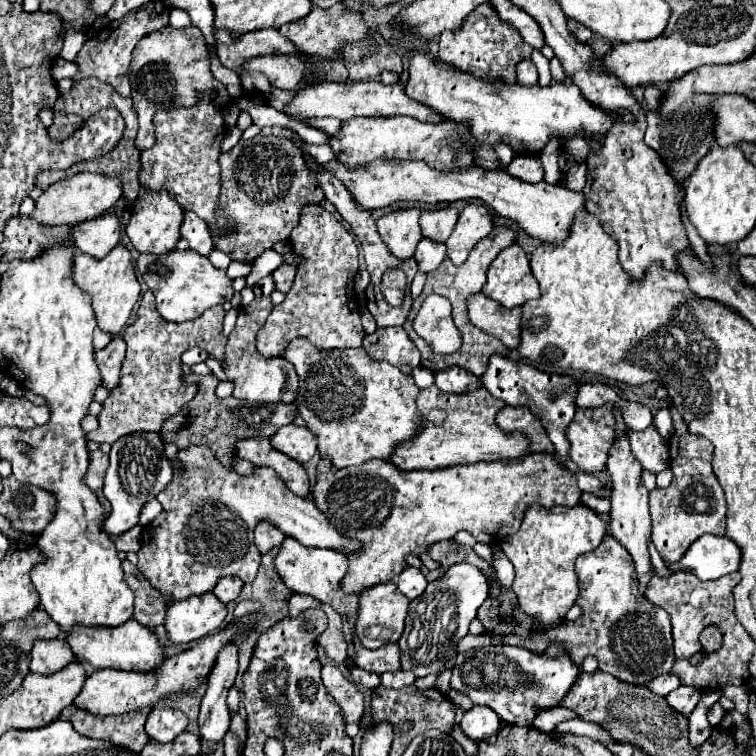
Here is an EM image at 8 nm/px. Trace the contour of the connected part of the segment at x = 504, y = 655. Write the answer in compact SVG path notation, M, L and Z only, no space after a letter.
M483 646L455 656L455 668L451 676L451 690L465 694L473 704L489 706L501 720L517 726L531 726L539 708L553 708L559 698L567 694L571 682L579 676L579 668L571 658L545 658L527 648L517 646Z

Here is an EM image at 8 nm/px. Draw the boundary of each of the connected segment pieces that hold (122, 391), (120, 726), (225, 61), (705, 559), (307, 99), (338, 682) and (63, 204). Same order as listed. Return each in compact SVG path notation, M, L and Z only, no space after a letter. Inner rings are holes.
M147 290L139 302L139 310L135 316L135 322L125 328L125 342L127 342L127 354L123 360L121 370L121 382L117 388L109 392L109 398L103 402L103 412L99 416L99 430L87 434L93 442L107 442L113 444L117 438L131 434L131 432L159 432L161 424L177 414L187 402L195 396L195 384L185 386L181 382L181 354L193 346L199 348L215 348L219 346L219 359L216 359L222 369L225 368L224 352L227 338L221 332L225 310L221 304L205 310L199 318L177 324L167 322L159 316L155 310L155 296L151 290ZM211 342L223 342L223 344L211 344Z
M69 706L59 714L57 720L71 722L73 728L83 736L91 734L91 738L95 740L109 740L117 746L123 746L139 754L143 746L149 742L147 732L143 730L143 724L149 712L151 708L143 708L143 710L119 714L119 716L95 716L77 706Z
M275 28L267 30L253 30L241 36L233 36L227 30L213 32L217 40L217 56L223 66L231 70L239 70L239 66L253 56L259 54L291 54L299 52L287 38L279 34Z
M705 534L691 544L675 564L679 572L691 572L699 580L717 580L739 568L739 548L727 536Z
M375 80L367 82L319 82L315 86L301 88L295 98L283 108L283 112L297 120L297 122L307 122L311 118L339 118L341 122L353 118L353 116L411 116L421 122L435 122L441 120L441 116L427 106L411 100L401 84L391 84L385 86Z
M335 664L323 666L321 678L327 692L341 706L345 722L359 722L363 716L363 696L359 694L357 686L349 682L347 676L343 676L343 672Z
M81 172L69 178L63 178L55 184L51 184L35 202L33 218L43 226L57 226L57 224L69 224L77 226L79 222L93 220L107 212L117 200L121 198L121 182L117 178L107 178L93 172Z

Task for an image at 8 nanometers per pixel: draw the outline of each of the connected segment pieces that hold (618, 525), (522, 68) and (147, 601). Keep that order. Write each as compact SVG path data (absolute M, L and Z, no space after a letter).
M621 436L619 442L613 444L609 450L607 472L611 474L611 512L609 512L609 530L613 538L619 540L621 546L631 554L637 580L639 580L639 594L645 594L651 582L651 558L649 558L649 538L651 538L651 516L649 516L649 492L639 480L643 468L639 462L631 458L631 450L627 446L627 438Z
M531 60L519 62L519 66L517 66L517 84L525 84L525 86L537 84L537 70L535 70L535 64Z
M123 560L123 572L125 572L125 582L129 588L135 592L135 614L133 618L147 628L153 628L157 624L163 624L167 602L155 594L155 590L149 586L149 582L139 574L139 570L129 562Z

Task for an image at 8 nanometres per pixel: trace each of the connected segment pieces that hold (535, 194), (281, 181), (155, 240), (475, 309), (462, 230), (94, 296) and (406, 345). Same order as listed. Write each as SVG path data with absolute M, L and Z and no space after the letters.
M375 160L367 168L345 168L341 162L329 162L327 168L349 188L361 206L367 210L385 208L397 200L417 200L417 202L455 202L477 198L491 206L497 214L517 220L519 226L543 244L559 246L571 234L575 214L585 208L585 194L573 192L561 184L537 182L529 184L509 176L499 170L483 170L479 166L455 174L439 174L431 170L425 162L405 162L405 160Z
M261 136L241 140L229 152L219 156L221 194L217 216L231 222L227 234L213 234L215 250L225 252L231 260L253 262L263 250L285 242L299 220L299 210L307 202L319 204L323 192L315 176L307 170L301 150L287 138Z
M141 188L137 200L131 206L129 218L125 218L125 232L131 240L131 244L139 252L153 252L163 254L175 248L175 242L179 238L179 226L183 222L183 208L177 204L177 200L167 190L151 190Z
M479 292L467 298L467 312L473 326L499 338L507 348L515 348L519 344L521 308L503 308L499 302Z
M467 204L459 212L459 220L453 234L445 242L449 260L457 266L463 260L467 260L473 246L481 238L485 238L491 232L491 228L493 228L491 210L485 204Z
M115 246L103 260L95 260L87 254L77 254L73 258L73 282L81 288L81 292L91 296L97 326L111 336L121 332L141 292L129 250L125 246Z
M403 326L377 328L373 334L363 336L363 348L373 360L385 360L411 374L419 366L419 350L403 330Z

